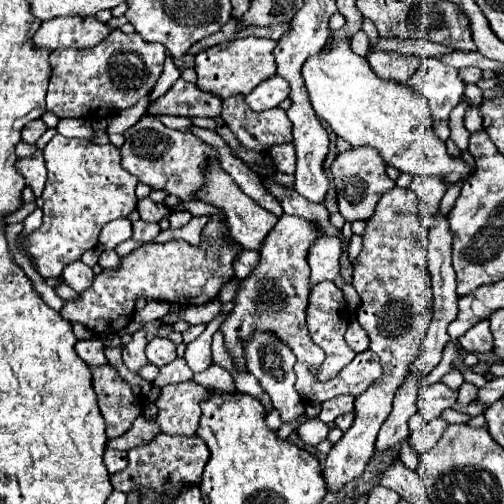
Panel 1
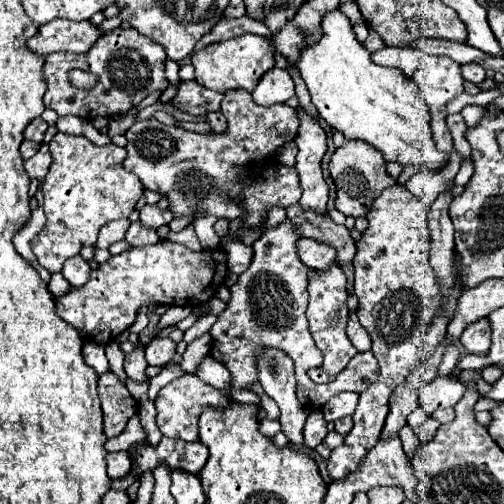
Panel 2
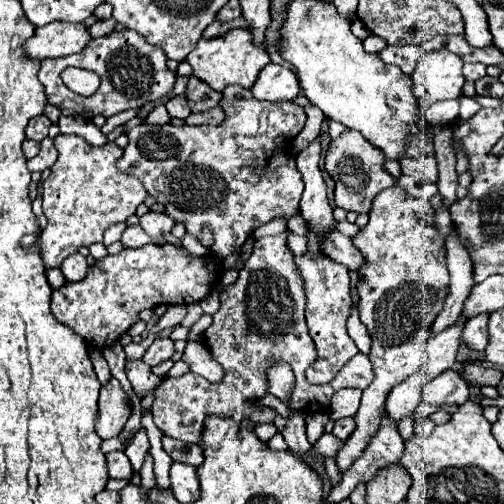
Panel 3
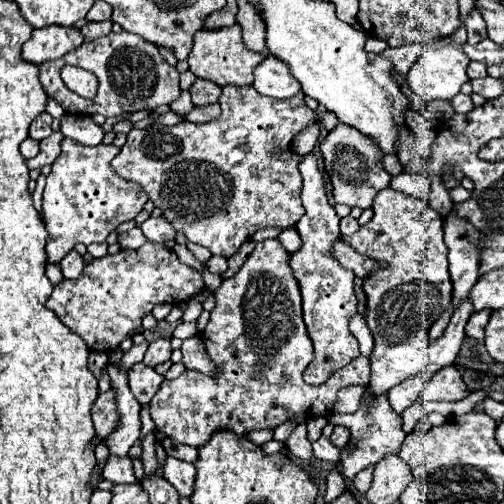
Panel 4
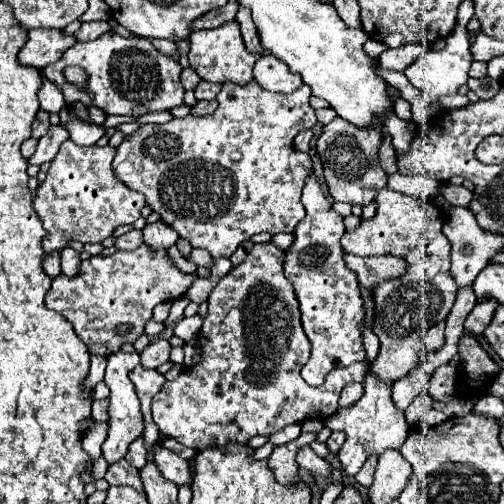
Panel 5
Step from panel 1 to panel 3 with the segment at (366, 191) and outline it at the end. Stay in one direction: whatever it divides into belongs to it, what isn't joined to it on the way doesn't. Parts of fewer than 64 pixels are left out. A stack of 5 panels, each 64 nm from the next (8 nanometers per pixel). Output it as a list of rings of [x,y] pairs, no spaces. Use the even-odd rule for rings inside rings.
[[[344,130],[338,138],[330,140],[328,152],[326,152],[326,172],[332,176],[336,190],[334,190],[334,202],[340,208],[356,210],[356,212],[370,212],[374,196],[396,184],[396,180],[384,170],[384,154],[378,148],[372,148],[368,140],[356,130]]]

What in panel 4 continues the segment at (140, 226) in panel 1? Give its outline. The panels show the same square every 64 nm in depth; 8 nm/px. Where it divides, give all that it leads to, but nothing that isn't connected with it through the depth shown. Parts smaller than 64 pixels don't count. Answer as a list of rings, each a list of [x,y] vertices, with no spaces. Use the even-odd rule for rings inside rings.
[[[138,226],[118,236],[118,244],[120,244],[122,250],[126,250],[126,248],[140,248],[144,242],[146,242],[146,240],[144,240],[144,234],[140,232]]]

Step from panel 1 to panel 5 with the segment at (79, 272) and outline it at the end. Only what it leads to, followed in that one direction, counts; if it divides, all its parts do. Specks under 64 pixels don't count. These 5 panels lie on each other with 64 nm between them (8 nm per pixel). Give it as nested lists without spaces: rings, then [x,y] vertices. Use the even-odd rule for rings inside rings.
[[[62,248],[60,250],[60,266],[62,266],[62,272],[72,276],[78,272],[78,264],[80,264],[80,256],[76,250],[72,248]]]

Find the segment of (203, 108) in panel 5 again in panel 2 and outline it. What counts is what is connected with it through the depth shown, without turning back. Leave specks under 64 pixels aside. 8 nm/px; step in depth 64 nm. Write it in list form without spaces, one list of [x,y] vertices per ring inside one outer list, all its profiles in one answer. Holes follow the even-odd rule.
[[[220,110],[208,112],[206,114],[206,122],[212,126],[214,132],[224,132],[224,128],[226,128],[226,118],[224,118],[224,114]]]

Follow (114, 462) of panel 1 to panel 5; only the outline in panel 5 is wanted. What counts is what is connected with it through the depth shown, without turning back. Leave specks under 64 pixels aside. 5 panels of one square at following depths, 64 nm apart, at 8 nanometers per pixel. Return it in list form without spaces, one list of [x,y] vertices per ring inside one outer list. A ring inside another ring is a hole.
[[[120,460],[120,462],[112,464],[112,468],[108,468],[104,478],[110,486],[132,486],[134,490],[144,494],[144,486],[142,486],[138,470],[134,466],[130,466],[126,460]]]

